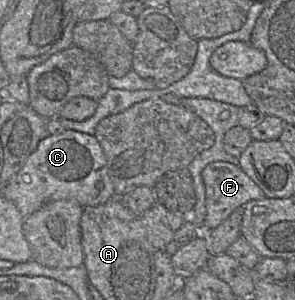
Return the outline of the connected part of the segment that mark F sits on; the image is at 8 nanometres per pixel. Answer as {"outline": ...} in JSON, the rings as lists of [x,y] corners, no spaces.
{"outline":[[[216,161],[208,164],[202,178],[205,185],[206,218],[201,228],[205,233],[225,221],[235,210],[242,209],[251,200],[262,200],[266,196],[260,187],[240,168],[229,162]]]}

